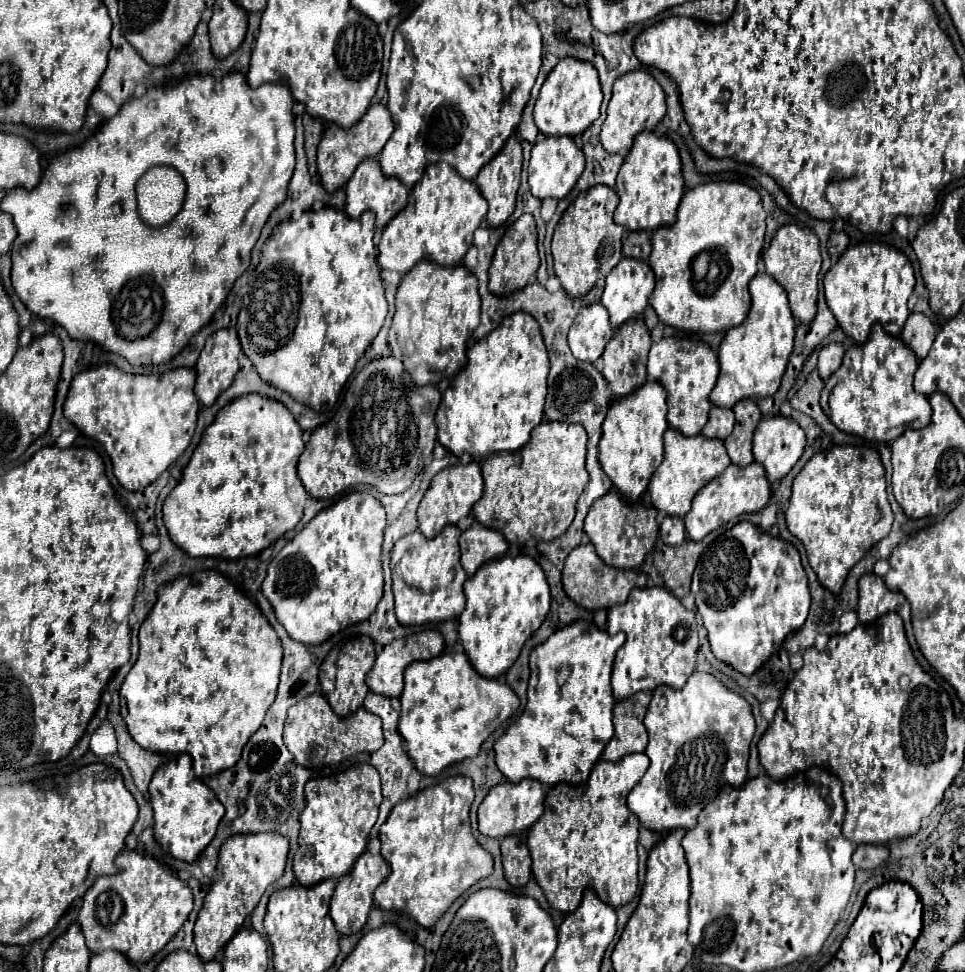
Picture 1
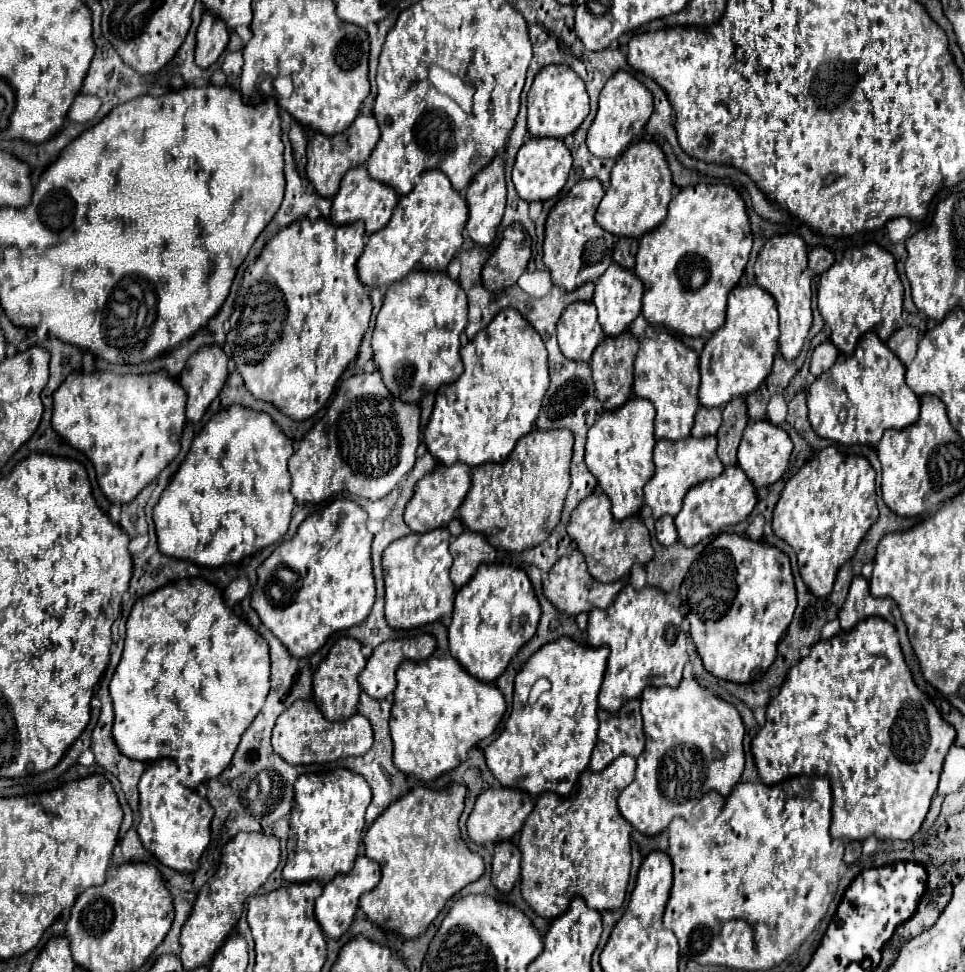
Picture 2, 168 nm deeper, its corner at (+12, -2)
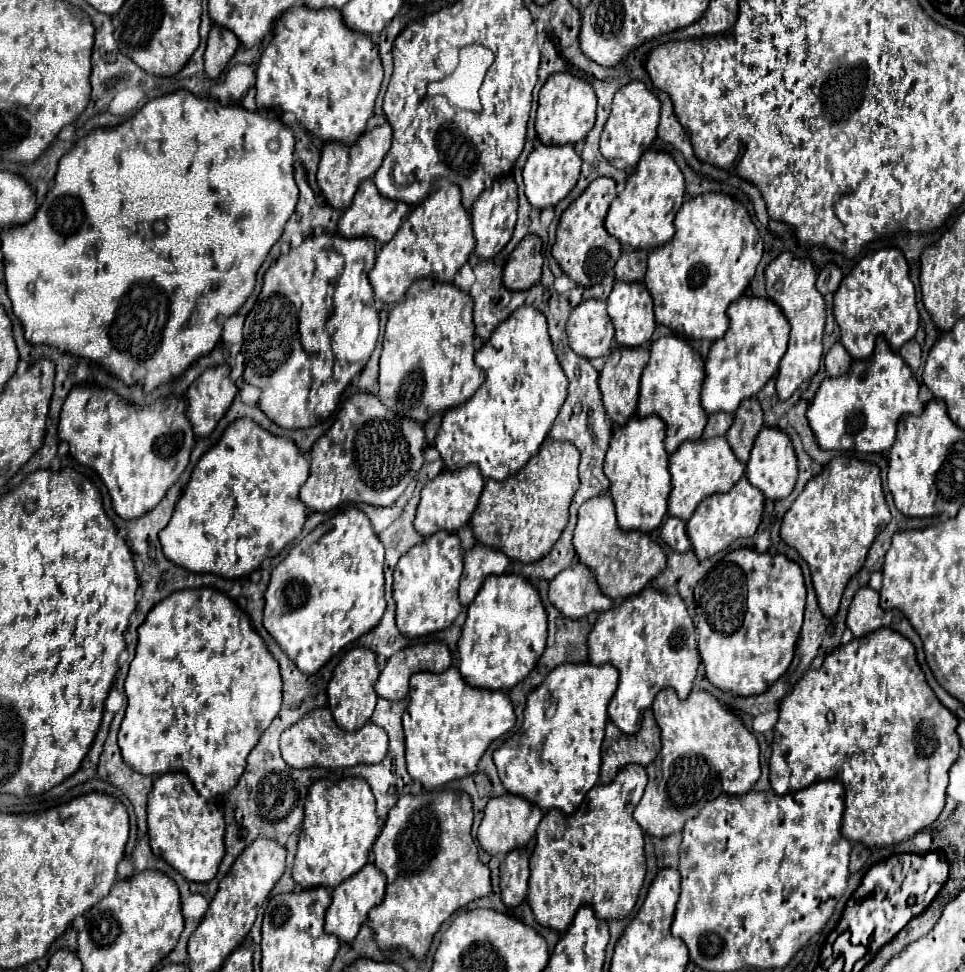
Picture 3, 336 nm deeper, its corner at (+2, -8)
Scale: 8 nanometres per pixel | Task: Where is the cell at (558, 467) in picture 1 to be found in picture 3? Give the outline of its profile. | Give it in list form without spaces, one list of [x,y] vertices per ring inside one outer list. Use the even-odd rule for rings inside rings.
[[[546,440],[540,446],[538,454],[534,454],[526,462],[526,466],[520,468],[516,474],[512,474],[502,482],[488,480],[480,496],[478,508],[470,520],[476,540],[480,544],[488,544],[490,548],[500,548],[508,558],[520,562],[536,562],[542,556],[546,556],[568,524],[568,506],[578,488],[578,464],[580,464],[580,452],[574,448],[574,444]]]

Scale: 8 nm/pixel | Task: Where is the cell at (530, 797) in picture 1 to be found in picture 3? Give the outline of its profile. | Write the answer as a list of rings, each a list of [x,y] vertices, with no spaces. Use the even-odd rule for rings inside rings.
[[[504,794],[500,798],[492,798],[488,804],[486,804],[486,810],[484,810],[484,818],[482,818],[482,824],[478,828],[478,842],[480,846],[488,852],[488,854],[508,854],[516,848],[522,848],[528,844],[528,840],[536,834],[536,828],[538,828],[538,822],[542,820],[542,810],[524,800],[522,796],[516,796],[516,794]]]

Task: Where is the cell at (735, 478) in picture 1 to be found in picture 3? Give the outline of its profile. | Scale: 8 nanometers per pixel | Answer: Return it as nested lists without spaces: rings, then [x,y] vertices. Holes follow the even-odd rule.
[[[742,478],[730,492],[708,496],[694,512],[694,516],[686,522],[688,538],[692,540],[692,548],[700,560],[714,556],[716,552],[728,548],[738,538],[754,536],[764,510],[764,494],[758,492],[746,478]]]

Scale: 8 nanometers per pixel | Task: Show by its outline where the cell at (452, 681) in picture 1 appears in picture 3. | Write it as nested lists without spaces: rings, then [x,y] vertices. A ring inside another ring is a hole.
[[[448,668],[442,674],[416,672],[410,678],[410,700],[402,724],[408,774],[426,790],[434,790],[474,774],[490,742],[510,732],[516,716],[506,692],[472,688],[464,682],[458,668]]]

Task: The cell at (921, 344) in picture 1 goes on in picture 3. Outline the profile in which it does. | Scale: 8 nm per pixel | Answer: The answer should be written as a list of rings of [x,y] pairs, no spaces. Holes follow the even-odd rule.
[[[910,340],[908,344],[904,344],[900,348],[900,356],[906,360],[906,364],[912,368],[912,372],[916,372],[922,364],[922,350],[920,350],[916,340]]]

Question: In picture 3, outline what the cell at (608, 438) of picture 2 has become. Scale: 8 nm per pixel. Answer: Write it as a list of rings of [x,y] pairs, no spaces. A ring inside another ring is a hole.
[[[656,414],[646,418],[634,416],[626,426],[612,434],[604,472],[610,480],[610,494],[616,504],[618,524],[624,530],[652,532],[668,514],[668,496],[672,492],[672,484],[668,472],[668,454],[664,450],[664,436],[664,422]]]

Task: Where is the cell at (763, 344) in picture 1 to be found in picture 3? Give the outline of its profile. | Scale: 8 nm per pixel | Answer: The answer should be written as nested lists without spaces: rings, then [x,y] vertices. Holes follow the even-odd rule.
[[[742,296],[730,304],[726,314],[728,314],[730,326],[720,340],[714,340],[714,344],[710,346],[710,352],[706,356],[706,362],[704,362],[706,378],[702,384],[702,396],[700,398],[702,398],[702,408],[708,414],[710,412],[734,412],[744,398],[750,398],[756,392],[760,392],[766,386],[766,382],[778,372],[778,364],[780,364],[780,360],[788,348],[788,338],[790,338],[790,324],[788,324],[786,316],[768,298]]]

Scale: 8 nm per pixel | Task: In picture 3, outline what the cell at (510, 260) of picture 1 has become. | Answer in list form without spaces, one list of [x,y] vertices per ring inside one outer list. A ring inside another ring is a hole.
[[[528,234],[504,266],[504,286],[512,292],[534,286],[542,276],[542,264],[542,240],[536,234]]]

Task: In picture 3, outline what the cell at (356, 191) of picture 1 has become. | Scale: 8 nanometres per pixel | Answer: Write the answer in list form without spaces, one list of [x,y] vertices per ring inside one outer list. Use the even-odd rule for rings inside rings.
[[[364,180],[358,186],[358,192],[354,196],[354,202],[350,204],[350,208],[342,214],[342,218],[338,220],[338,232],[344,238],[356,238],[356,236],[372,236],[374,240],[378,240],[380,244],[386,244],[388,240],[392,240],[392,236],[398,232],[400,224],[404,222],[408,214],[408,204],[398,202],[398,200],[390,200],[384,198],[378,188],[374,186],[372,180]]]

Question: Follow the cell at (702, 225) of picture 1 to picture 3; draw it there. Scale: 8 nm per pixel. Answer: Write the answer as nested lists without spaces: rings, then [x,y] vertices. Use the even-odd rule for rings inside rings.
[[[716,192],[702,194],[684,202],[680,212],[676,214],[674,226],[674,238],[664,246],[654,248],[648,256],[644,282],[654,300],[656,322],[666,328],[678,330],[688,338],[718,340],[728,330],[728,306],[742,296],[762,258],[762,242],[758,242],[758,230],[752,224],[746,208],[738,200]]]

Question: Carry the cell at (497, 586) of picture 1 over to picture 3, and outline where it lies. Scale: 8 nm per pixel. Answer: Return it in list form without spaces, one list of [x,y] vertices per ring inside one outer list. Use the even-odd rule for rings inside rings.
[[[516,574],[488,576],[474,602],[458,640],[460,674],[466,684],[484,690],[510,690],[538,664],[546,646],[546,610],[536,588]]]

